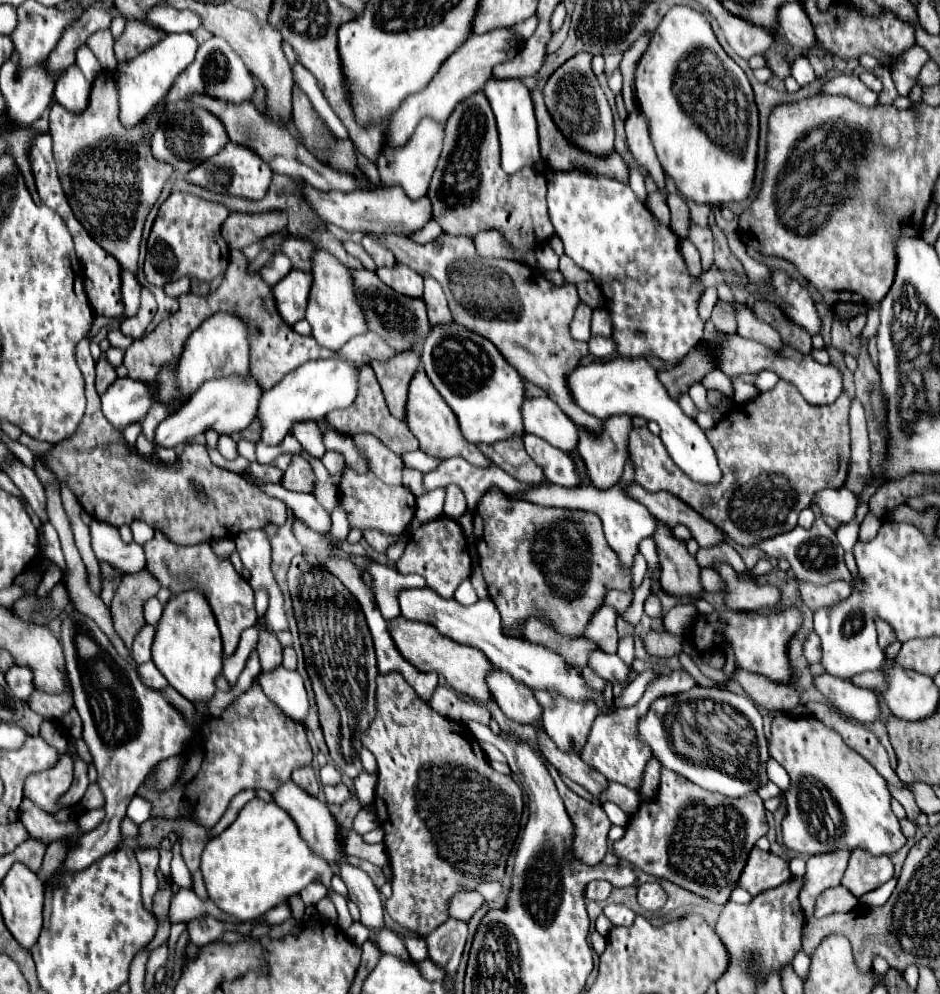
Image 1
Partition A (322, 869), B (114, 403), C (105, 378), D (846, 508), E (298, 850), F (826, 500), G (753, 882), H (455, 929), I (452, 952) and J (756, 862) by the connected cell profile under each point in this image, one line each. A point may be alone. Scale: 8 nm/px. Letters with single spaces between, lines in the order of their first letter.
A E
B
C
D F
G J
H I

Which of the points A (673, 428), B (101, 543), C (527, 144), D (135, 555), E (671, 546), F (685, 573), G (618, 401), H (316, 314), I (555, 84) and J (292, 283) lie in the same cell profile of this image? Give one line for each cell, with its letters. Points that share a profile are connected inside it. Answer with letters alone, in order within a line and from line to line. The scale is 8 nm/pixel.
A G
B D
C
E F
H
I
J

